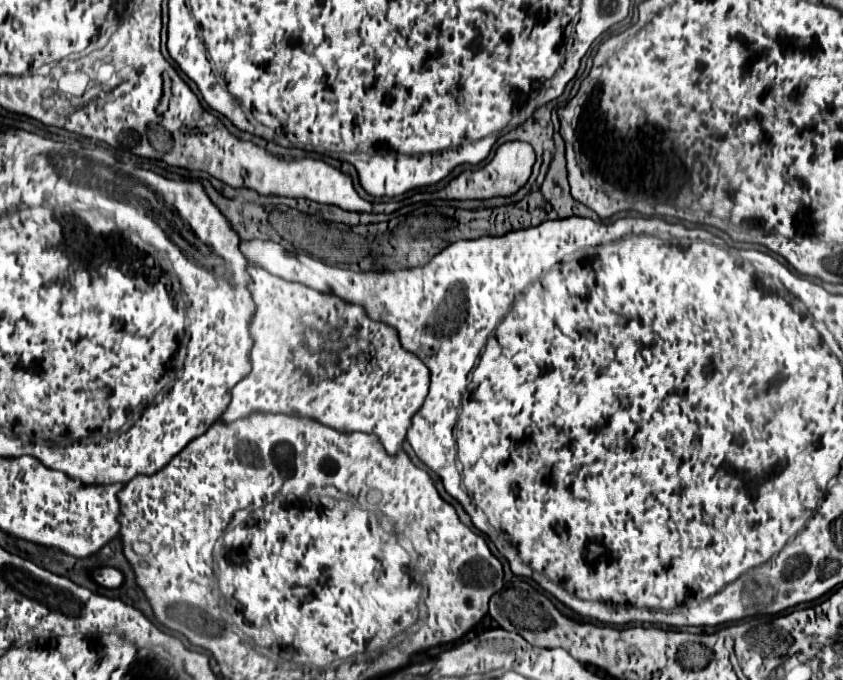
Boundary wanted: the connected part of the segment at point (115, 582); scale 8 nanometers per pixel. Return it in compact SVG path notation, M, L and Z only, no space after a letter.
M98 568L92 578L106 588L120 588L124 584L124 574L116 568Z

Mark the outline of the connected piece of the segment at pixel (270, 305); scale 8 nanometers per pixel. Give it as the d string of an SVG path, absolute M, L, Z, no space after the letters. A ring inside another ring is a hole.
M248 266L248 274L252 278L248 290L256 304L256 314L250 322L250 336L254 340L250 350L252 370L232 388L232 402L220 416L220 422L230 424L234 420L248 418L254 412L294 414L318 420L320 424L328 422L326 426L340 432L374 434L388 454L398 454L406 442L406 432L412 426L412 416L422 408L430 388L430 370L426 364L414 352L402 348L398 332L392 326L374 322L368 318L363 307L346 304L338 296L306 288L304 284L286 282L256 266ZM342 321L350 321L350 325L356 326L357 336L349 337L346 324L341 327Z

